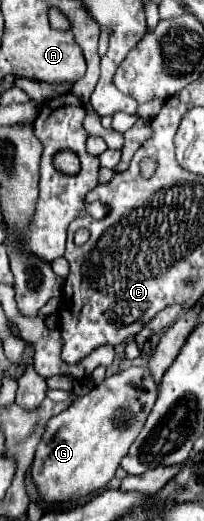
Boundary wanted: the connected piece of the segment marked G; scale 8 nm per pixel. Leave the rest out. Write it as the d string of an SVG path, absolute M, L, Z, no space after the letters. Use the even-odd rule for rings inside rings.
M130 366L110 378L104 378L104 382L100 382L94 390L80 396L74 404L70 404L58 416L50 418L50 422L46 424L44 436L38 444L32 468L30 468L32 480L40 494L40 501L52 503L52 498L59 498L55 499L53 503L67 503L73 498L94 496L100 490L104 490L108 486L108 482L114 478L114 474L120 466L120 460L124 458L124 454L128 452L128 448L132 446L132 442L144 428L144 422L146 422L154 402L156 402L156 384L154 384L148 368Z

